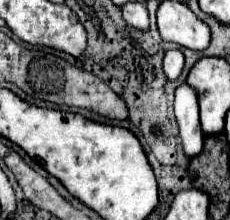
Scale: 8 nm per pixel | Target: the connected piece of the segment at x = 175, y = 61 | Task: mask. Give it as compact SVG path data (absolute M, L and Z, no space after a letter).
M168 50L164 56L164 74L168 80L178 80L184 68L184 56L180 50Z

